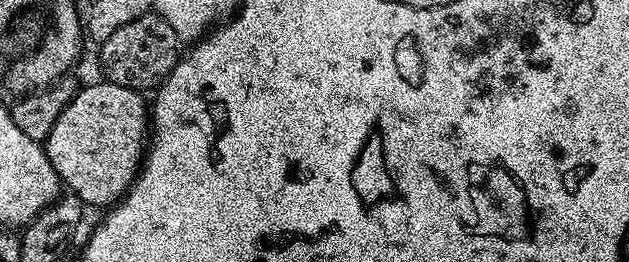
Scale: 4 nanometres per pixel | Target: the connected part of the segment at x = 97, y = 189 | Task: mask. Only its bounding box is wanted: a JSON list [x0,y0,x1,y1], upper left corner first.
[44,81,148,209]

